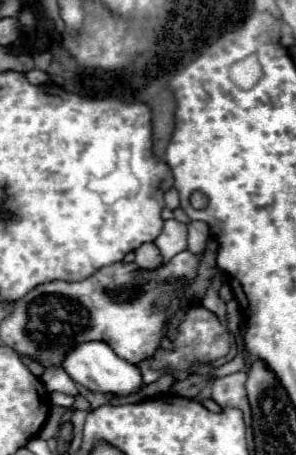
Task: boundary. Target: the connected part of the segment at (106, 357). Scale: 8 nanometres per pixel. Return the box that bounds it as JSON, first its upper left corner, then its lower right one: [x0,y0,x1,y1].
[64,342,144,396]

